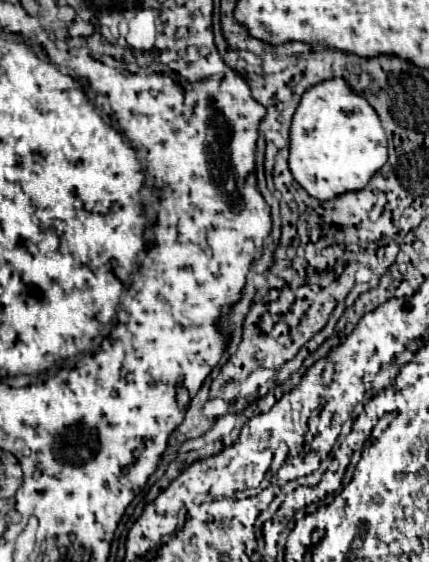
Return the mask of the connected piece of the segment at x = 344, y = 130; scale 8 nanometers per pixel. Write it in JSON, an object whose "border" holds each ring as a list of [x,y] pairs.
{"border":[[[343,78],[323,80],[307,88],[291,124],[289,168],[313,198],[333,200],[345,192],[363,190],[385,162],[387,136],[377,112],[363,96],[349,90]]]}

